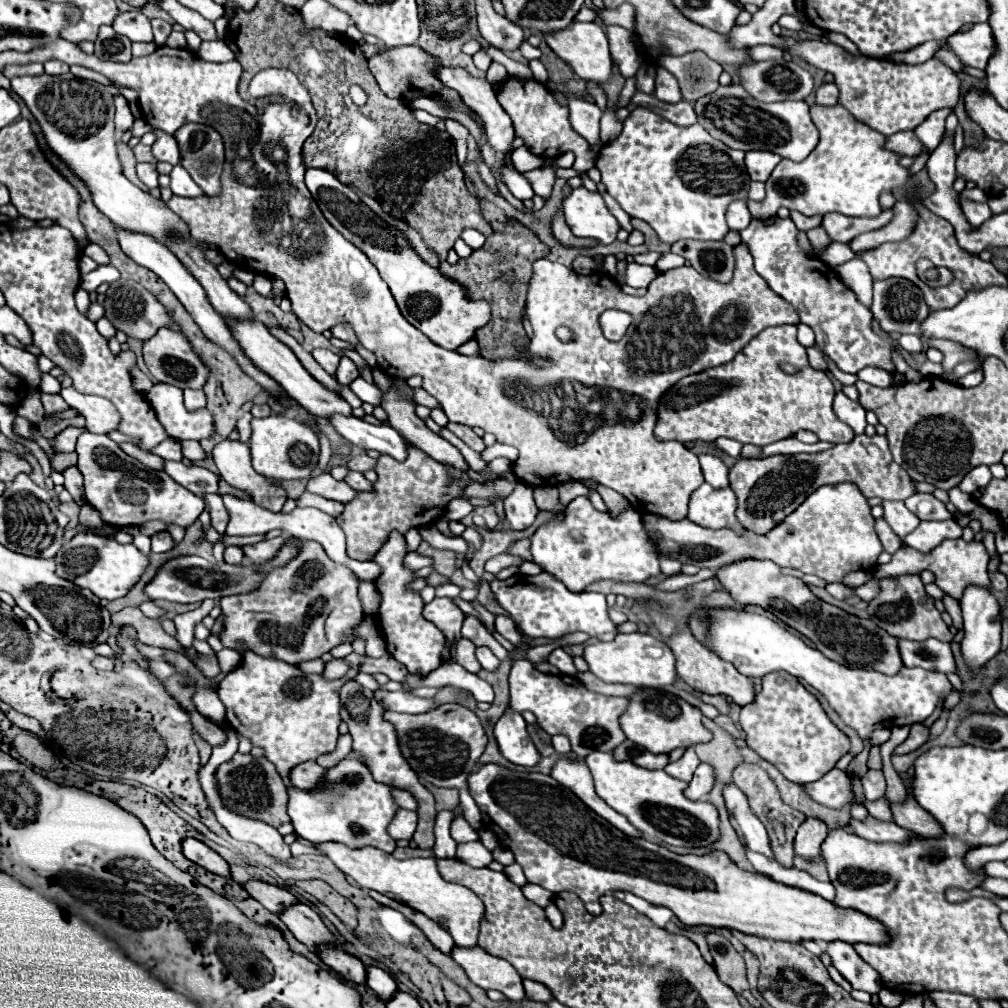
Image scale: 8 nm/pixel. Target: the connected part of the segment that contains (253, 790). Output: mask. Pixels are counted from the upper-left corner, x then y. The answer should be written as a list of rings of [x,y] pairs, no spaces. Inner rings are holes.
[[[234,754],[232,760],[222,764],[218,768],[218,784],[220,794],[224,798],[224,804],[248,818],[264,820],[266,824],[278,828],[280,824],[288,822],[286,806],[288,806],[288,792],[284,792],[284,782],[280,774],[276,772],[274,764],[268,762],[264,756],[252,756],[252,754]]]

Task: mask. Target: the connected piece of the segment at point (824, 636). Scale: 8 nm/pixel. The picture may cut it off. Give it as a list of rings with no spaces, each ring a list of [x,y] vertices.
[[[746,558],[732,562],[726,568],[720,568],[716,572],[716,578],[738,606],[754,604],[772,612],[778,620],[782,620],[786,626],[806,636],[824,656],[828,656],[838,664],[872,668],[884,674],[896,674],[902,668],[896,638],[892,638],[888,632],[880,628],[870,632],[866,626],[858,624],[856,616],[850,616],[840,608],[822,602],[810,592],[810,588],[800,578],[782,574],[780,568],[768,560]]]

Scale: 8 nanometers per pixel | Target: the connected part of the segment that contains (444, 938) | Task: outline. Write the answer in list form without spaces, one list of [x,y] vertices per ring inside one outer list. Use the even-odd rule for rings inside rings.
[[[370,892],[370,896],[372,896],[378,904],[382,904],[382,906],[390,906],[390,908],[402,912],[410,922],[414,922],[414,924],[416,924],[416,926],[426,934],[426,938],[434,944],[434,948],[438,948],[442,954],[450,956],[450,952],[452,952],[452,948],[454,948],[454,940],[452,940],[452,936],[450,936],[442,926],[438,926],[438,924],[432,922],[430,918],[426,918],[424,914],[414,912],[414,910],[408,908],[406,904],[394,902],[394,900],[390,900],[390,898],[378,894],[378,892]]]

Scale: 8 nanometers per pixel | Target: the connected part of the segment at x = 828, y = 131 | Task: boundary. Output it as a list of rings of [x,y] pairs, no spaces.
[[[840,104],[824,108],[824,106],[812,106],[810,116],[820,130],[820,142],[818,146],[810,152],[810,156],[802,162],[792,162],[792,160],[782,160],[774,172],[770,174],[766,182],[766,198],[762,202],[750,202],[750,214],[754,218],[768,218],[774,216],[780,206],[786,206],[788,210],[796,210],[804,216],[824,216],[828,212],[840,212],[844,216],[878,216],[882,212],[880,208],[880,192],[882,190],[904,190],[904,188],[914,188],[914,178],[908,174],[908,168],[902,168],[898,164],[900,156],[894,152],[884,150],[884,136],[880,132],[874,132],[866,124],[858,122],[846,108]]]

